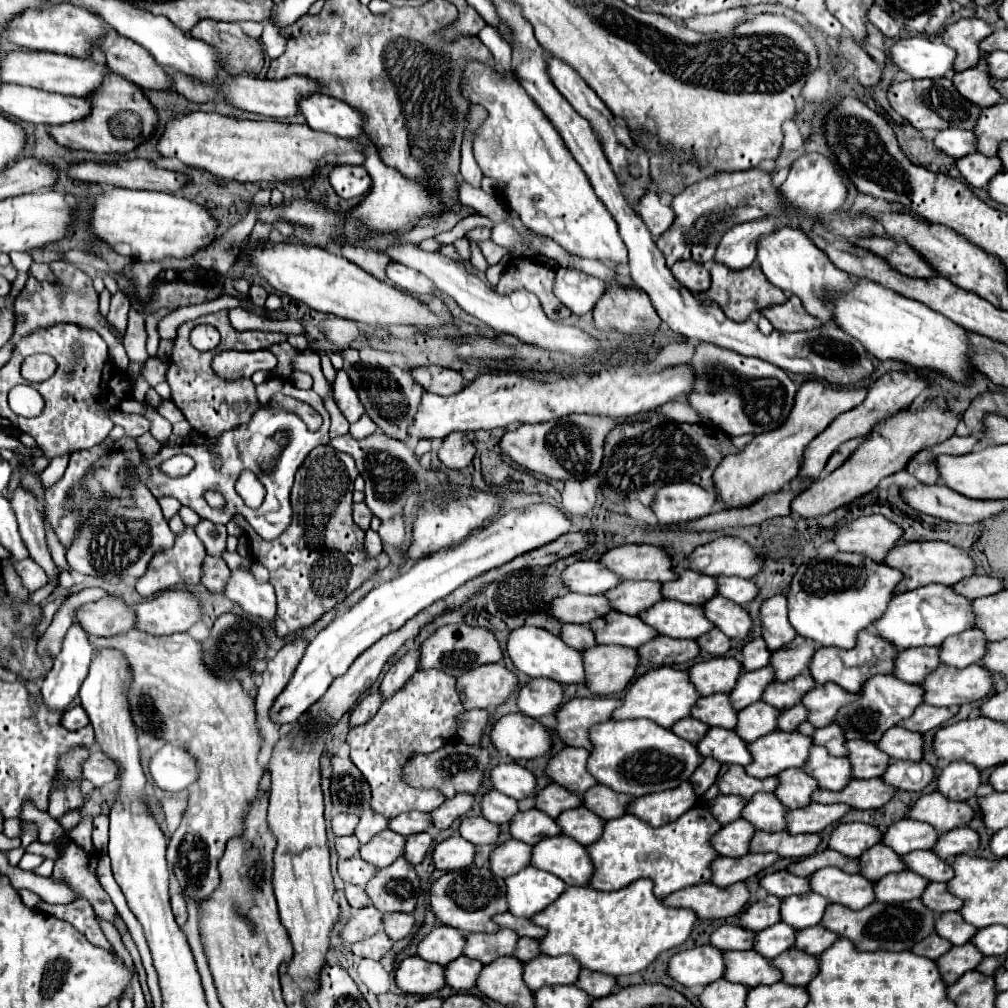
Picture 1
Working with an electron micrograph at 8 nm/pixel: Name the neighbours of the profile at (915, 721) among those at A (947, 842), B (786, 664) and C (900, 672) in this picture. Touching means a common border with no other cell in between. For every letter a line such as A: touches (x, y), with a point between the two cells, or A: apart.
A: apart
B: apart
C: apart

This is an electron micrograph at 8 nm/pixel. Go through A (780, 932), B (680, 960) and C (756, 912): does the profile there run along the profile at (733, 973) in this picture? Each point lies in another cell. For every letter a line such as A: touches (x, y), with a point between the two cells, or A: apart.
A: touches (760, 954)
B: touches (723, 964)
C: apart

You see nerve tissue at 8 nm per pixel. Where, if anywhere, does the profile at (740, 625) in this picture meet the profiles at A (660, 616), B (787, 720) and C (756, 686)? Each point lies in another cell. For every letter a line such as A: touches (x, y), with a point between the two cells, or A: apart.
A: touches (706, 617)
B: apart
C: apart

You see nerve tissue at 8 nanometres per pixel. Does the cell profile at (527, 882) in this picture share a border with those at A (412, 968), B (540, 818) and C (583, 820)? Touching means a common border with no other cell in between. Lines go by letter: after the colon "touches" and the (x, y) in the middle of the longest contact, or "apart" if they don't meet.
A: apart
B: apart
C: apart

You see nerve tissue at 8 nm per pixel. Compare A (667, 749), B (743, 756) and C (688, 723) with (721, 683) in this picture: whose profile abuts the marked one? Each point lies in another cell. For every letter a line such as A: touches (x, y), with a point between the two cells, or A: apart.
A: apart
B: apart
C: apart

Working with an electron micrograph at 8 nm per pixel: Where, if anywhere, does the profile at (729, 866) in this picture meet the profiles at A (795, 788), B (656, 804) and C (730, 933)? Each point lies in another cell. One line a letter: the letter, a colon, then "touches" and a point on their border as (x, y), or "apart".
A: apart
B: apart
C: apart

